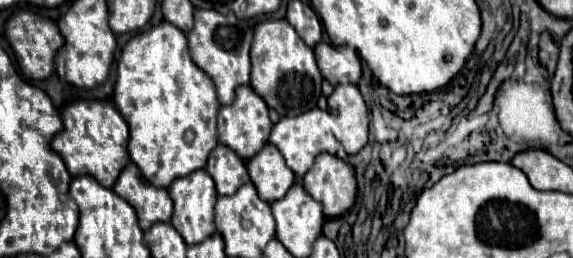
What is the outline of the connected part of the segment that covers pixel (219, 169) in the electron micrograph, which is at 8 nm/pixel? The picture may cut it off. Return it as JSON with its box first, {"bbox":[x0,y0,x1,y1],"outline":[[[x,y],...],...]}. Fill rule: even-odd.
{"bbox":[206,144,250,196],"outline":[[[218,144],[206,164],[206,172],[212,176],[220,196],[234,194],[244,182],[250,182],[248,170],[242,158],[238,158],[228,146]]]}

